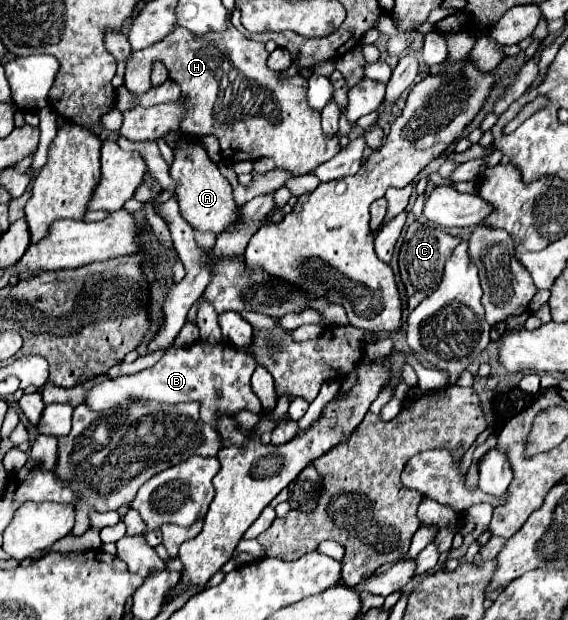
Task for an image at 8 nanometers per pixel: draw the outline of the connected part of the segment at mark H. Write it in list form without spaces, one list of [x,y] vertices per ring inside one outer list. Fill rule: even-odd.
[[[233,25],[225,33],[205,33],[191,35],[183,27],[177,27],[165,41],[155,43],[147,49],[133,51],[127,61],[125,87],[133,93],[147,93],[151,87],[149,73],[151,63],[161,61],[169,71],[169,79],[179,83],[181,93],[189,101],[189,109],[181,121],[181,131],[187,135],[215,135],[221,143],[221,153],[229,161],[255,161],[259,157],[271,157],[279,169],[287,169],[295,175],[305,175],[315,171],[321,163],[339,153],[339,139],[325,137],[321,131],[321,115],[307,105],[307,79],[301,75],[283,79],[279,71],[269,71],[269,53],[263,43],[243,37]],[[219,97],[223,97],[223,107],[215,107]]]

